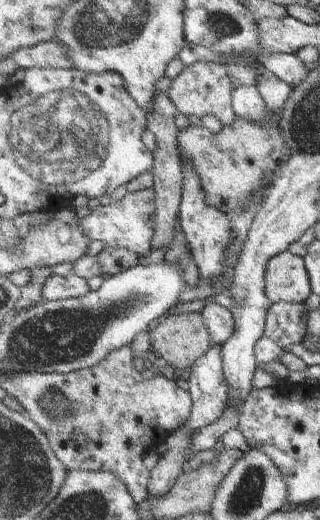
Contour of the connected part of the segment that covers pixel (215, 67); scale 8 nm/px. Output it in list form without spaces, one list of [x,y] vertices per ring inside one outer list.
[[[195,62],[184,67],[181,75],[176,77],[167,94],[176,105],[177,111],[185,116],[192,115],[196,118],[205,115],[214,116],[223,128],[231,127],[237,116],[232,108],[233,92],[241,86],[258,85],[258,69],[247,67],[244,63],[212,63]]]

